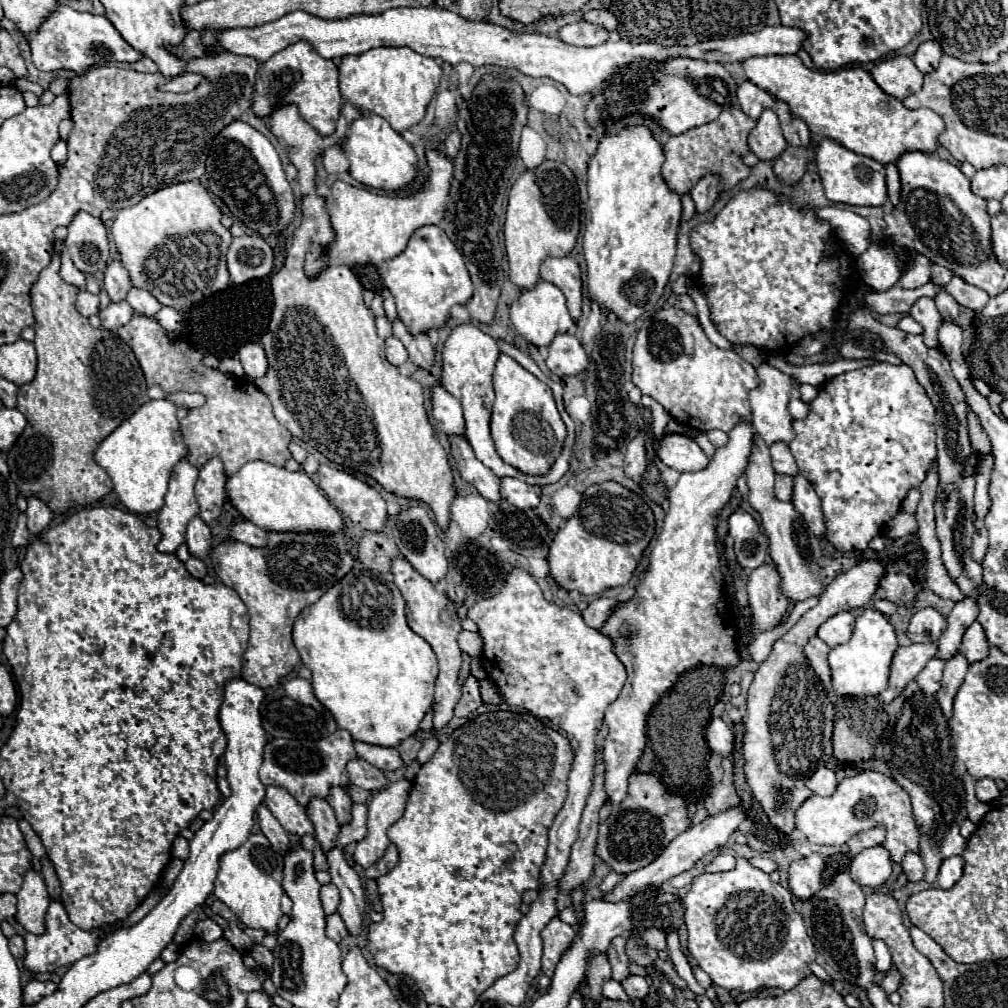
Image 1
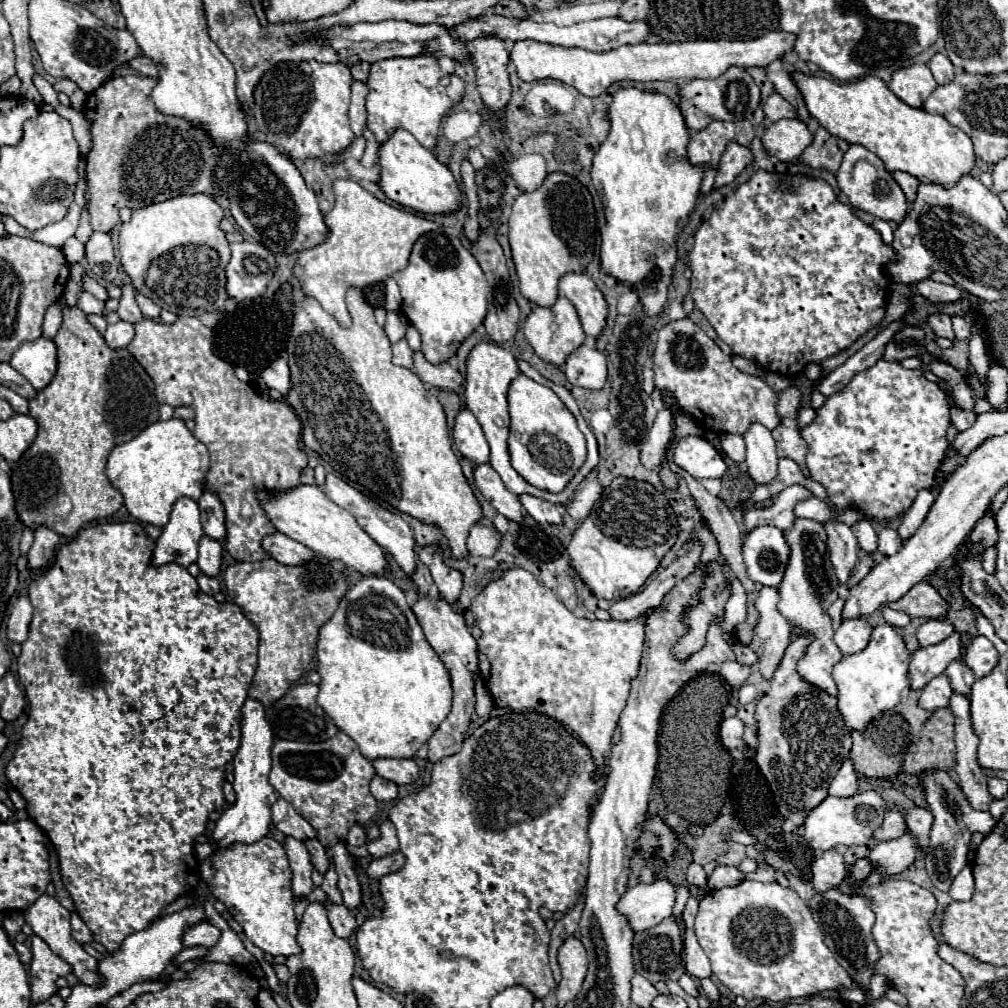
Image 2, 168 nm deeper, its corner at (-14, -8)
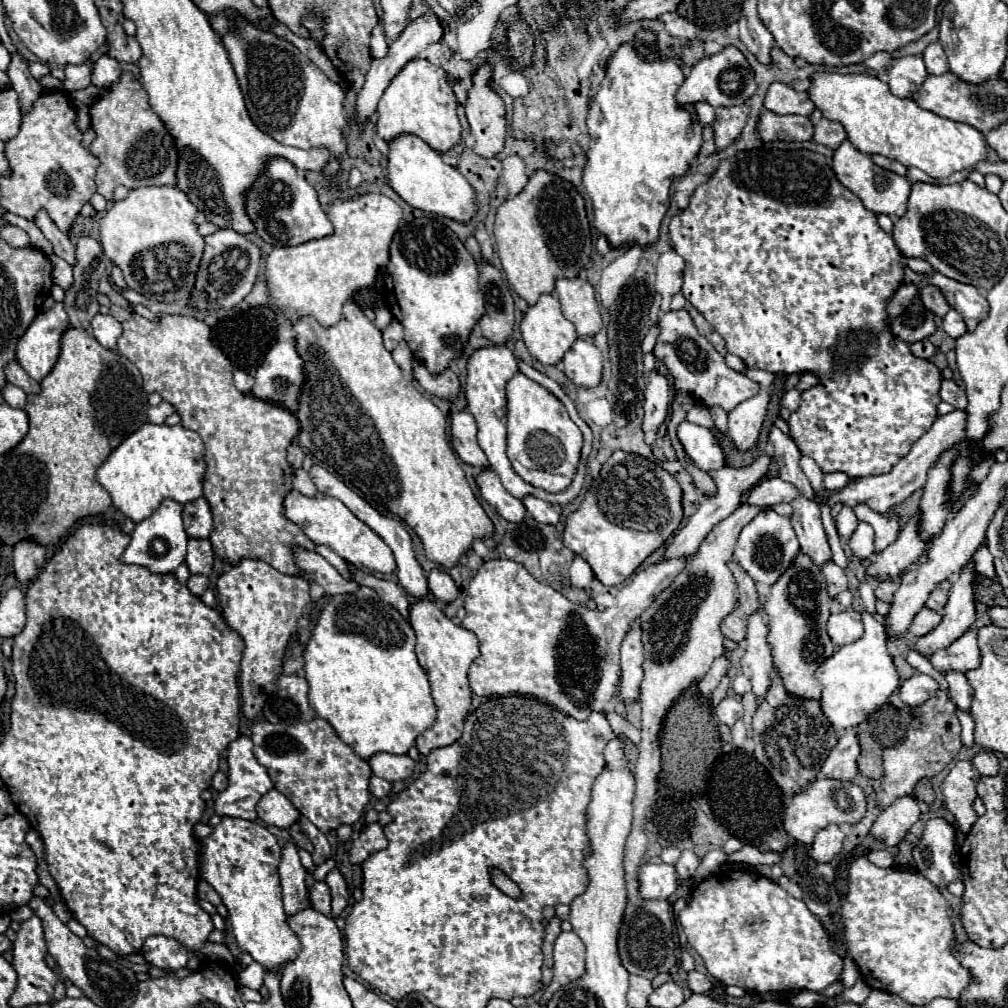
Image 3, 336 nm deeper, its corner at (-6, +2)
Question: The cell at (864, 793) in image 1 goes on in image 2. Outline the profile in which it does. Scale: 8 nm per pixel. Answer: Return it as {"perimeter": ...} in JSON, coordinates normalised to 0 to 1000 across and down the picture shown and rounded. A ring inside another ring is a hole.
{"perimeter":[[[860,784],[852,786],[842,792],[830,792],[820,790],[811,802],[807,802],[799,815],[797,815],[797,831],[809,841],[809,843],[822,843],[824,839],[852,839],[860,837],[866,825],[874,819],[878,810],[880,798],[874,788]]]}

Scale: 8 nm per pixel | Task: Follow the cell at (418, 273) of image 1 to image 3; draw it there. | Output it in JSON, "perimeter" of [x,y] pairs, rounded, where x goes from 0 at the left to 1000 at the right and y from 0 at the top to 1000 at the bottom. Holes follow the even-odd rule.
{"perimeter":[[[412,216],[408,220],[402,220],[394,228],[388,242],[382,286],[386,308],[400,321],[402,337],[406,339],[410,353],[416,355],[424,363],[424,367],[428,367],[428,371],[436,371],[436,367],[441,367],[447,357],[457,353],[467,325],[481,311],[481,293],[475,285],[473,262],[469,254],[461,248],[459,240],[453,236],[453,232],[436,218]]]}

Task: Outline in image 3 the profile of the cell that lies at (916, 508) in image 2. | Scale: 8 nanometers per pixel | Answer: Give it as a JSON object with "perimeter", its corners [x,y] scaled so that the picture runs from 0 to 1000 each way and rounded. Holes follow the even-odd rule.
{"perimeter":[[[856,500],[848,502],[846,506],[852,516],[862,518],[868,524],[868,548],[872,548],[888,538],[892,524],[894,524],[894,514],[890,510],[872,510]]]}

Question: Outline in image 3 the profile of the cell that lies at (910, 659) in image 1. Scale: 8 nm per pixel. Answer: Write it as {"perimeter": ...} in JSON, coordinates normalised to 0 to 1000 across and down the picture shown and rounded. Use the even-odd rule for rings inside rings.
{"perimeter":[[[957,562],[951,573],[945,577],[936,615],[922,629],[910,633],[906,645],[914,651],[924,653],[930,645],[943,641],[949,633],[953,633],[961,621],[967,617],[967,591],[965,591],[965,573],[967,567],[963,562]]]}

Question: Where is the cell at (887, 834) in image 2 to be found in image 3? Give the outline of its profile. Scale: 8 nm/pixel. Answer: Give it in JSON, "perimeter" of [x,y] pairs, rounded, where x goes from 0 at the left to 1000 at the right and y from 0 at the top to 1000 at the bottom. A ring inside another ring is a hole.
{"perimeter":[[[930,685],[928,690],[924,690],[918,698],[910,700],[904,704],[904,718],[900,722],[900,730],[892,740],[880,742],[876,746],[876,762],[878,762],[878,770],[872,778],[872,782],[868,784],[870,788],[870,800],[872,802],[880,802],[884,798],[888,798],[890,792],[894,790],[902,790],[906,786],[906,780],[914,774],[914,772],[924,772],[928,768],[932,768],[953,744],[953,718],[947,710],[947,698],[941,694],[941,690],[936,685]]]}

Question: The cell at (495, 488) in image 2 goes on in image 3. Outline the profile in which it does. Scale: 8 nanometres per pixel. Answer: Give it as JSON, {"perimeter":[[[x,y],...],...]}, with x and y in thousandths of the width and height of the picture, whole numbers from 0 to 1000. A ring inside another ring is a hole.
{"perimeter":[[[479,464],[477,470],[471,474],[471,478],[475,482],[479,496],[483,496],[501,516],[517,518],[521,514],[523,506],[519,498],[499,484],[495,472],[487,464]]]}

